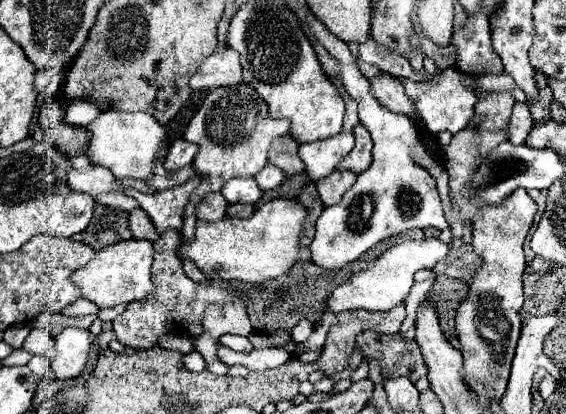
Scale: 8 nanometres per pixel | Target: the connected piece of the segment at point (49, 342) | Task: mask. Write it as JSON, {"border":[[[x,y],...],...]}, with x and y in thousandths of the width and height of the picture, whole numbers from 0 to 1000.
{"border":[[[71,795],[53,800],[53,809],[42,819],[39,843],[57,853],[57,857],[78,857],[88,872],[95,867],[95,819],[85,804],[71,800]]]}

